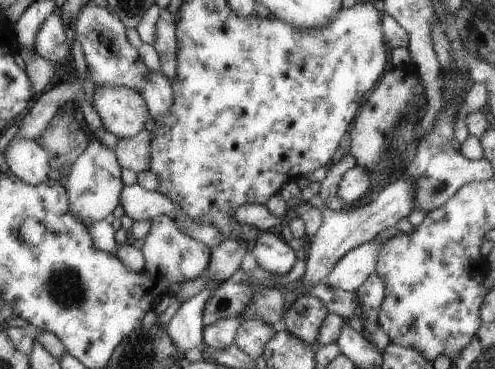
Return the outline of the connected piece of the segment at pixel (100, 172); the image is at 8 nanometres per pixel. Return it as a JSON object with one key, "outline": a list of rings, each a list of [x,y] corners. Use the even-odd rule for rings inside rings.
{"outline":[[[95,139],[86,146],[84,153],[72,164],[65,185],[69,197],[69,210],[83,224],[86,219],[100,221],[111,219],[112,212],[120,205],[121,191],[125,185],[121,178],[121,165],[118,163],[115,148],[110,148]]]}

